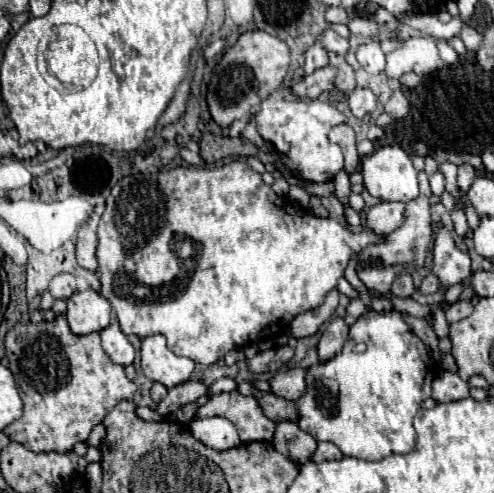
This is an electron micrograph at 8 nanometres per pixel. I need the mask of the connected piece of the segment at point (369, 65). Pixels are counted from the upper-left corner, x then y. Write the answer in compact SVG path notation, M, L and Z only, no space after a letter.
M372 40L364 46L360 46L356 50L356 58L360 62L360 66L368 72L368 74L380 74L386 66L386 60L384 60L384 52L378 44L378 40Z

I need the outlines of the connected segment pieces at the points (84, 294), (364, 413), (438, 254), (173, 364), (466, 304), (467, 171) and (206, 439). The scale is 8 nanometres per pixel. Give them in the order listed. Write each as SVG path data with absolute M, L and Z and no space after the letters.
M92 288L76 292L72 298L68 298L66 320L70 324L70 330L78 336L104 330L110 324L110 318L112 318L110 302Z
M364 312L350 326L350 340L344 344L342 352L308 370L308 390L296 400L300 410L298 426L316 440L334 442L338 448L342 448L344 456L380 460L388 454L408 454L416 444L412 418L420 410L420 402L424 402L422 386L428 374L426 352L424 342L412 332L400 312Z
M440 226L436 232L432 256L432 274L436 274L442 292L452 284L464 282L472 274L470 256L456 248L452 232L444 226Z
M146 336L140 348L140 368L146 378L164 384L166 388L186 382L194 372L194 362L184 356L176 356L168 346L166 338Z
M458 300L445 312L449 324L458 322L468 317L473 312L474 306L470 301Z
M470 164L458 166L458 186L460 186L462 190L468 190L470 184L474 182L474 178L476 178L476 170L474 170Z
M194 418L190 422L190 432L196 440L214 450L230 450L232 446L240 446L240 438L236 428L226 418Z

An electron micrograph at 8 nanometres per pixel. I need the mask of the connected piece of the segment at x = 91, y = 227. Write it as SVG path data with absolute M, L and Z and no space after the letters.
M90 214L88 222L84 222L84 226L80 226L78 232L78 240L76 240L76 260L80 262L80 266L84 270L98 270L98 262L96 262L96 226L98 226L100 216L98 214Z

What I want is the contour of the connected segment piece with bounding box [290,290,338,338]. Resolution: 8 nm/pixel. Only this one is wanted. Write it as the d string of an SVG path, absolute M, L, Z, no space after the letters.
M332 290L332 292L328 292L328 296L324 298L320 308L304 312L290 322L290 334L294 338L304 338L304 336L316 334L318 328L332 316L336 306L338 306L338 290Z

